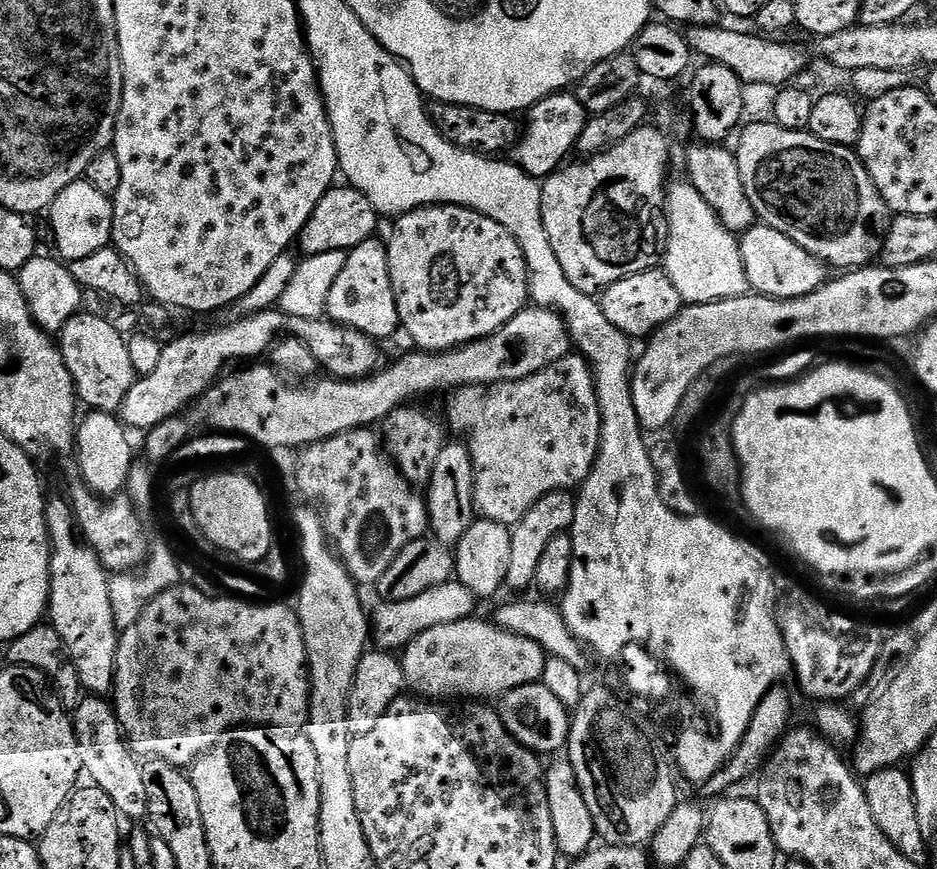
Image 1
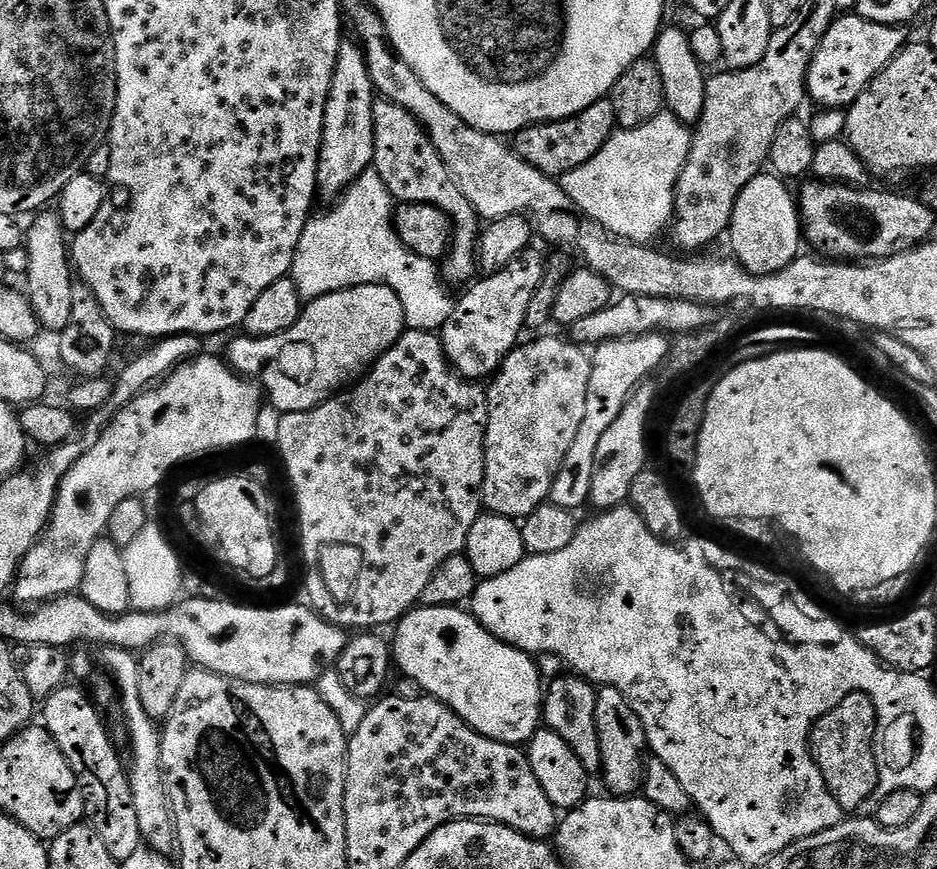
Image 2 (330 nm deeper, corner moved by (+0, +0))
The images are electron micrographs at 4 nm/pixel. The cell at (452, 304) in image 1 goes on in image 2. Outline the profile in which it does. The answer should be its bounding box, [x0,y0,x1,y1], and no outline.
[371,99,482,285]

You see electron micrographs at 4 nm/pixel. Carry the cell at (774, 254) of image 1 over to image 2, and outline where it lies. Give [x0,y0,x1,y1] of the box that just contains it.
[730,174,802,276]

